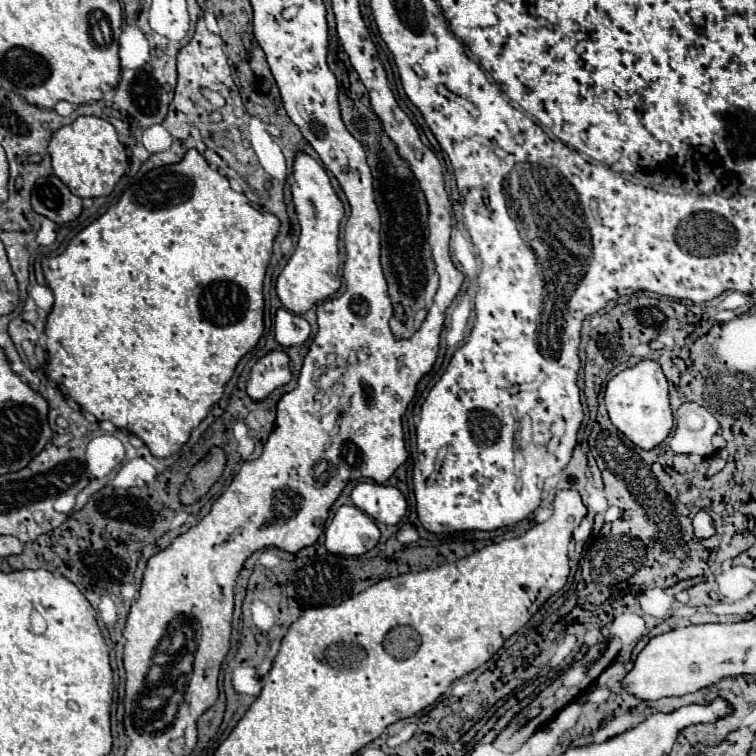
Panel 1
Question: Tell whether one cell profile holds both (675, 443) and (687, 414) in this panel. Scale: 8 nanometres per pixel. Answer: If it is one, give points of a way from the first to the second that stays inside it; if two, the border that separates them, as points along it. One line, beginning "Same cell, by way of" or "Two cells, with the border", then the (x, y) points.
Same cell, by way of (683, 429)

